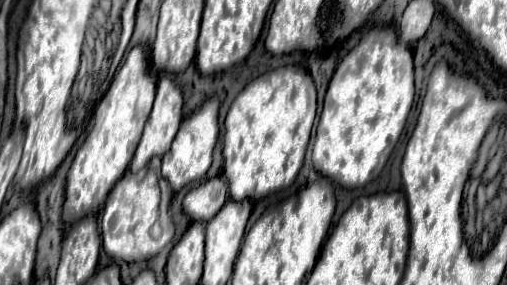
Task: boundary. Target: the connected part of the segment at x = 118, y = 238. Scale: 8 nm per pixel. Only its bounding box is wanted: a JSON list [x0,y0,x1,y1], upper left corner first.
[103,159,173,263]

